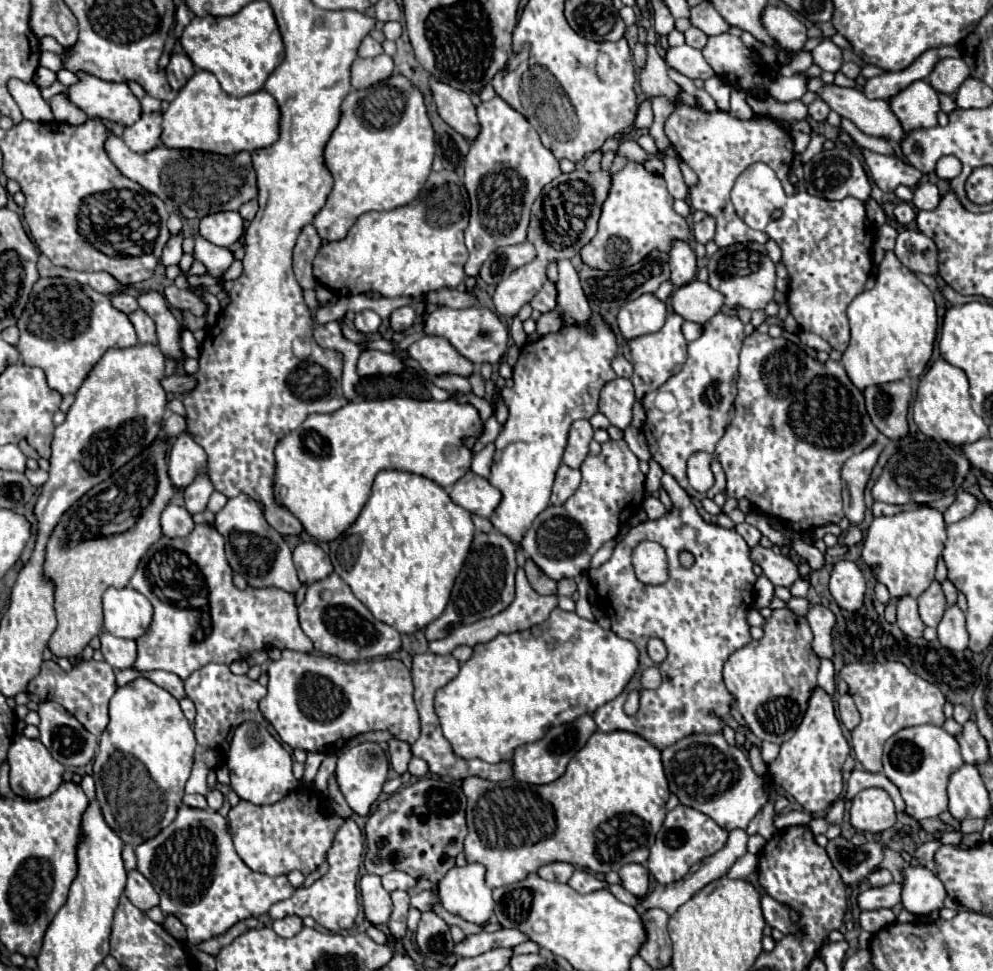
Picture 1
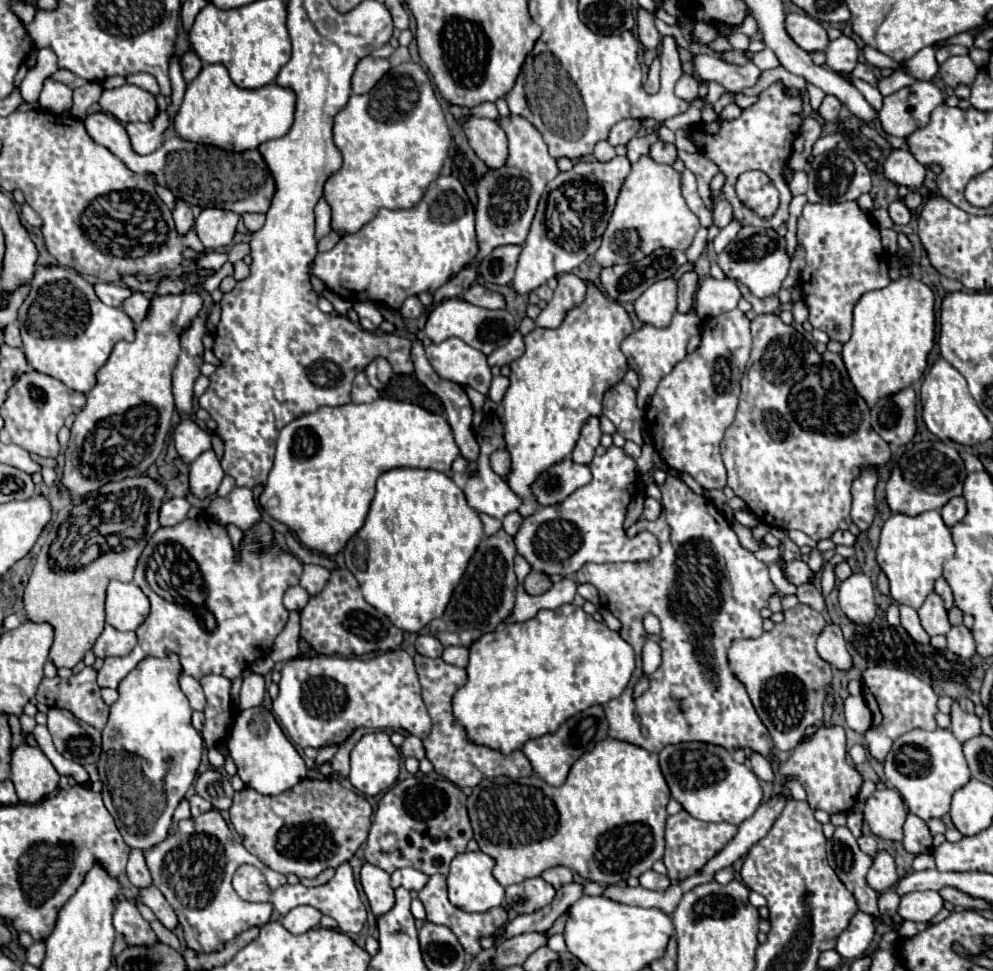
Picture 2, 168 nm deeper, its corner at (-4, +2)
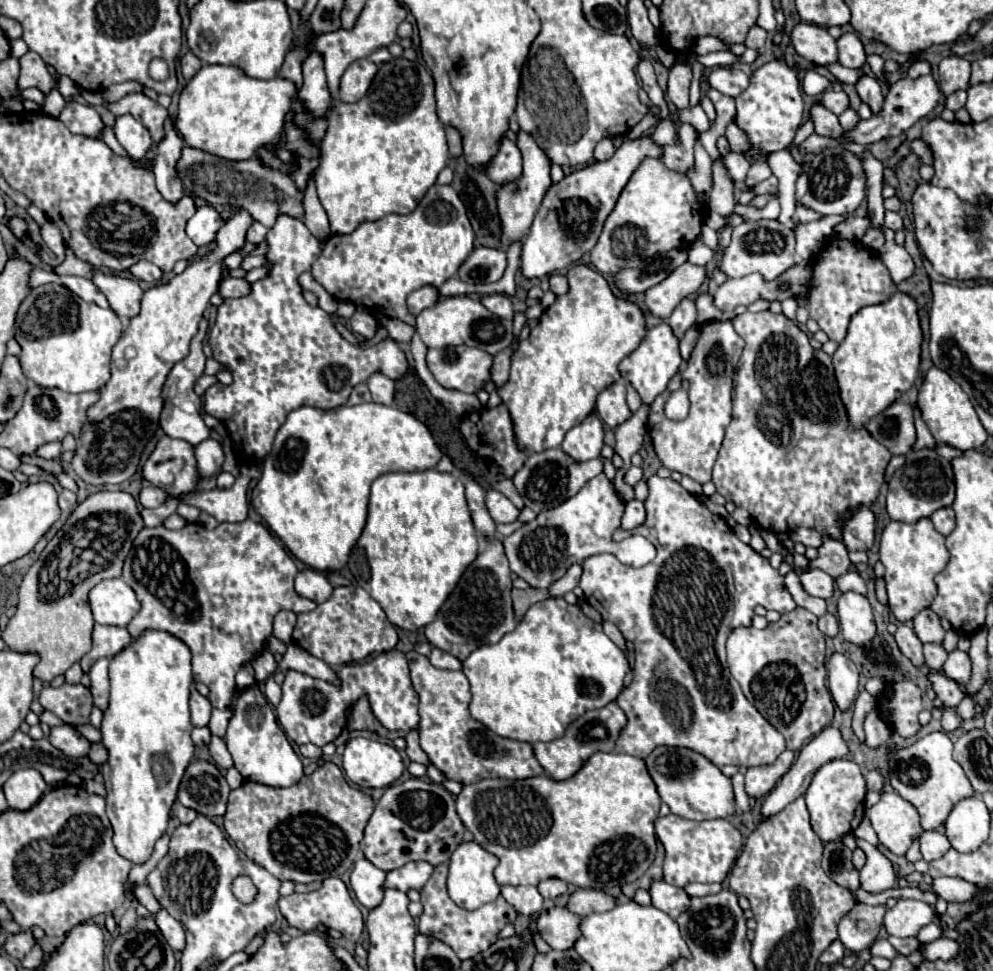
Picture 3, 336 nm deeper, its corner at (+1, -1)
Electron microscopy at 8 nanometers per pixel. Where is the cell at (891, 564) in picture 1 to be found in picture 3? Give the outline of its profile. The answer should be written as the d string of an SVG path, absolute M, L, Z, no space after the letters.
M918 519L912 525L900 521L886 525L880 539L880 561L886 569L884 581L888 591L888 605L900 623L910 621L918 611L932 603L936 595L934 577L946 567L948 559L950 553L944 545L944 535L934 529L930 519Z

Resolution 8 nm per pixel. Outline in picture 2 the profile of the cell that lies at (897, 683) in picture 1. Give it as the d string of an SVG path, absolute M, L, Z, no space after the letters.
M885 666L867 668L863 672L863 696L873 714L873 724L865 732L865 740L871 756L875 756L877 760L885 758L897 736L907 734L915 728L923 728L923 730L937 728L935 724L937 696L929 684L919 680L911 672L899 668L885 668Z

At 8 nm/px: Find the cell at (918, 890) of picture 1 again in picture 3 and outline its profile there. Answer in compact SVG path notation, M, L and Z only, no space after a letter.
M900 899L892 909L886 911L884 927L896 937L916 937L918 931L934 921L936 913L928 903L914 899Z

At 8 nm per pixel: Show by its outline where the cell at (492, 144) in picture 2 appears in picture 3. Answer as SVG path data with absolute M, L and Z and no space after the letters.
M502 137L496 155L484 167L494 183L506 183L506 179L518 179L518 175L522 175L522 155L514 141Z

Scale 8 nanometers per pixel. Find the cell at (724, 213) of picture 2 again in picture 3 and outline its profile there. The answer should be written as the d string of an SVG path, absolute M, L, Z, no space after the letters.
M722 161L714 163L712 171L714 171L714 189L710 193L710 209L716 211L722 217L728 217L734 211L734 207L736 207L734 183L726 175L726 169L724 169Z

